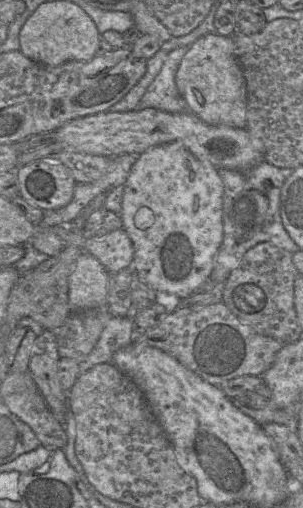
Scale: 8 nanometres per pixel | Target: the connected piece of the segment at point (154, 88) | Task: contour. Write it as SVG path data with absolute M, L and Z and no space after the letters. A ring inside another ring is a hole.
M181 47L168 54L161 71L147 88L137 109L155 108L168 113L191 112L175 82L177 69L189 48Z

